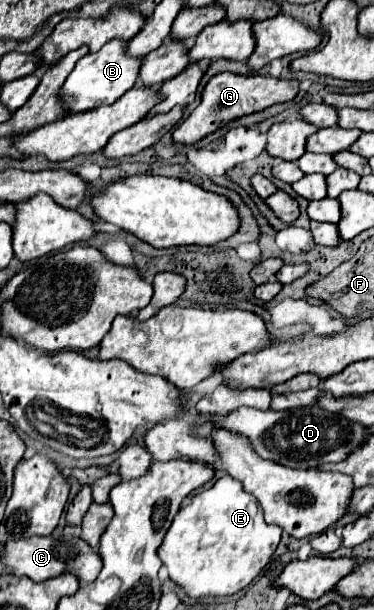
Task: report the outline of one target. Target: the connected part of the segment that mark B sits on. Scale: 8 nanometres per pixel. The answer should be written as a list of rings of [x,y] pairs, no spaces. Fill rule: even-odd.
[[[114,39],[114,41],[106,43],[100,51],[88,53],[86,57],[82,57],[76,63],[74,71],[70,73],[70,77],[66,79],[66,83],[62,87],[62,101],[70,107],[72,113],[90,111],[100,105],[112,105],[122,97],[122,93],[126,93],[128,89],[134,87],[142,61],[140,61],[140,57],[126,55],[126,45],[128,45],[128,41]]]

